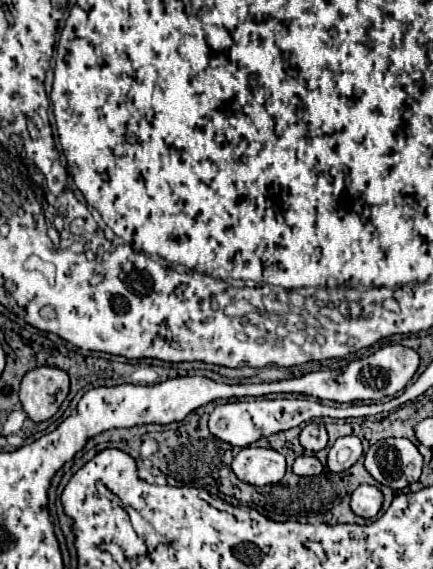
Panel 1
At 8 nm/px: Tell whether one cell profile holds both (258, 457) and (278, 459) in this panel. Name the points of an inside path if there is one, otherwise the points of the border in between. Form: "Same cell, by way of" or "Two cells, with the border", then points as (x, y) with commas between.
Same cell, by way of (276, 457)

